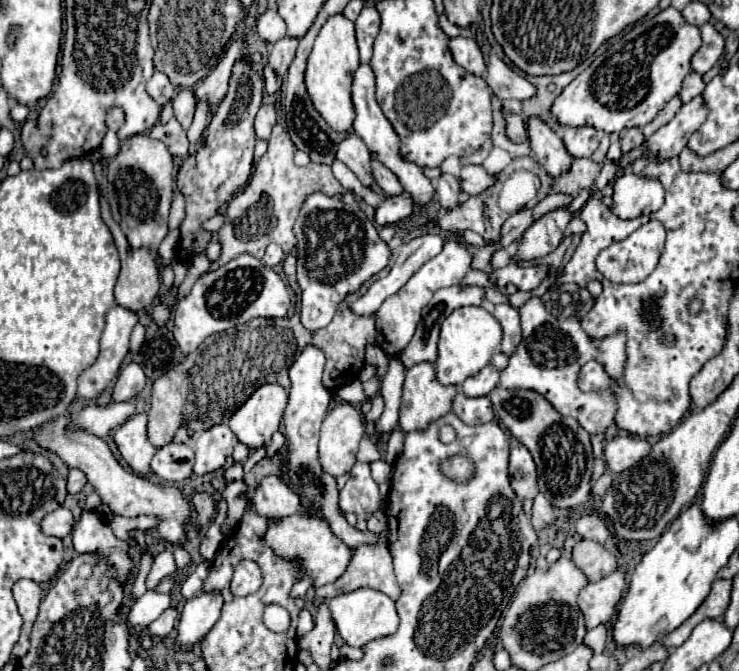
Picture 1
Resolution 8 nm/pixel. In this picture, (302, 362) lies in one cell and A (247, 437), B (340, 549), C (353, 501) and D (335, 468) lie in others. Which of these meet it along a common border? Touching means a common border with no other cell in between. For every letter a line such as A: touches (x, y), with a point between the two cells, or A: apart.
A: touches (284, 410)
B: touches (332, 529)
C: touches (338, 502)
D: touches (317, 445)

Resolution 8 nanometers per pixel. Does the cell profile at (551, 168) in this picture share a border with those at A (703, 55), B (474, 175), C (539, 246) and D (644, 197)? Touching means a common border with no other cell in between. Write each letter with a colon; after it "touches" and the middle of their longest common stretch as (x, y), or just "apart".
A: apart
B: apart
C: apart
D: apart

